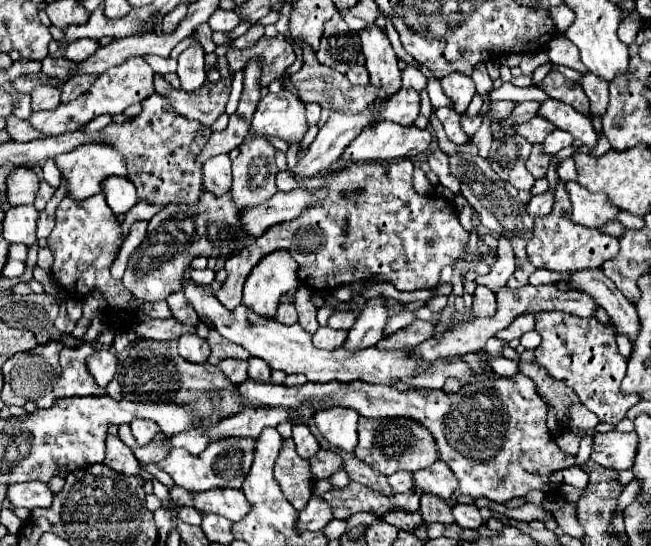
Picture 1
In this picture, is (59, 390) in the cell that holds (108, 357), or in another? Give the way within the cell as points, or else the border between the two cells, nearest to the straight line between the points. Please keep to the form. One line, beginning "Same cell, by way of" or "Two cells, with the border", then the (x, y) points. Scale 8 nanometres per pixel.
Two cells, with the border (97, 351), (86, 358), (86, 368), (88, 368), (88, 372), (96, 381), (96, 384), (105, 389)

